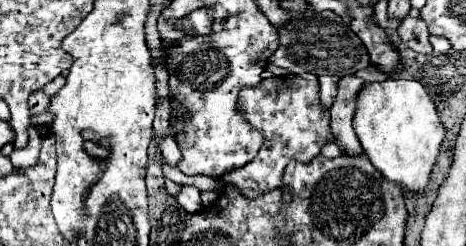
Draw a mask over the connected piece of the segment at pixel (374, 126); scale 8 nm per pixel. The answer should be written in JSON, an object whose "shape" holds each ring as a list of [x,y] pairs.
{"shape":[[[396,77],[382,83],[364,85],[358,97],[354,131],[368,159],[386,181],[402,185],[410,191],[428,187],[442,141],[446,137],[446,129],[432,97],[418,81]]]}

